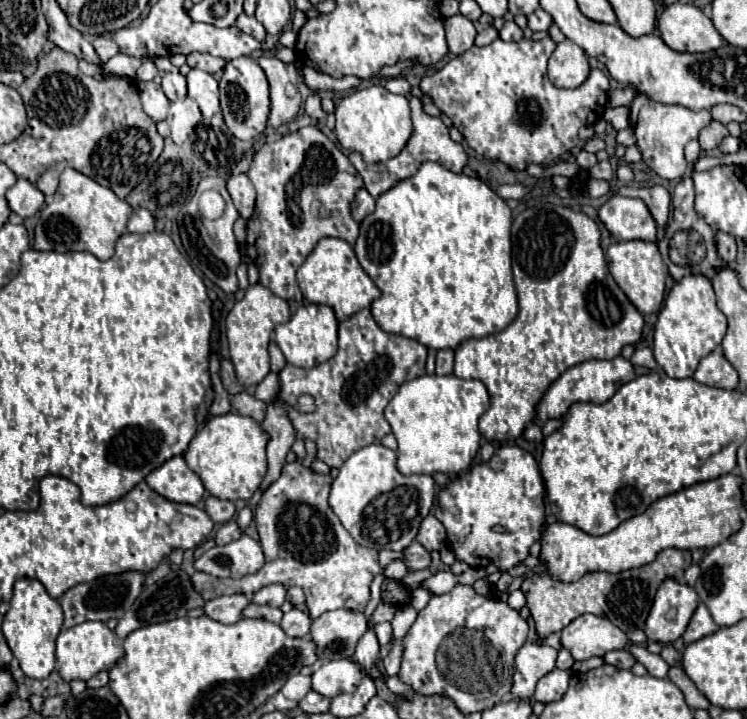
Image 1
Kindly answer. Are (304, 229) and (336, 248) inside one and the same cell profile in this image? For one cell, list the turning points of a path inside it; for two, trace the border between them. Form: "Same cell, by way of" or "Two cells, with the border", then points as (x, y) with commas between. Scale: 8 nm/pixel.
Two cells, with the border (305, 303), (304, 295), (296, 280), (296, 274), (299, 267), (303, 265), (307, 257), (313, 252), (317, 243), (323, 237), (340, 237), (353, 246)

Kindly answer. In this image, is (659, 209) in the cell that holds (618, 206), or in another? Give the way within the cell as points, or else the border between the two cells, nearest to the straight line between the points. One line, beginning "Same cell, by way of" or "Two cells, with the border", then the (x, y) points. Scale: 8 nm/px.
Two cells, with the border (612, 193), (621, 197), (639, 198), (641, 201), (644, 201), (651, 215), (653, 215), (653, 219), (657, 222), (658, 228)

